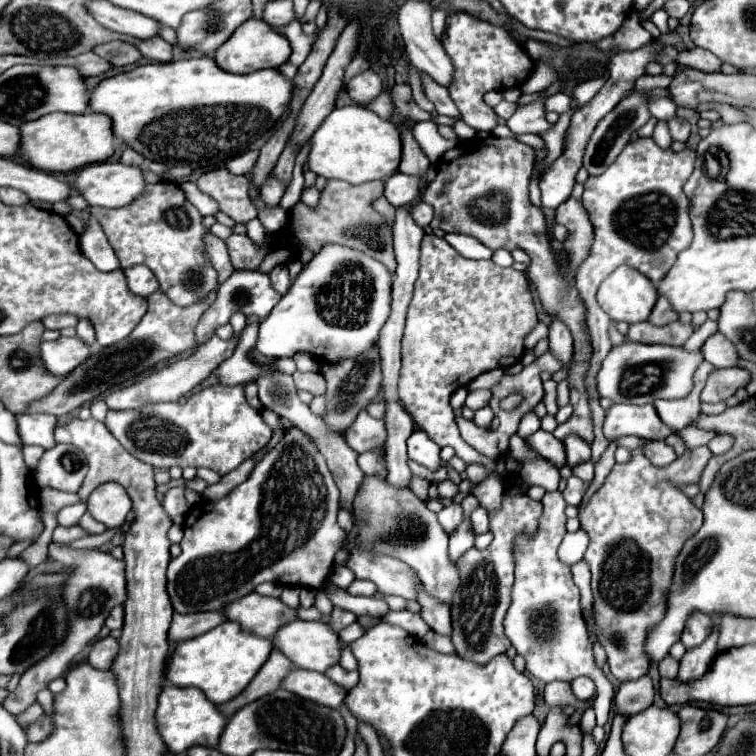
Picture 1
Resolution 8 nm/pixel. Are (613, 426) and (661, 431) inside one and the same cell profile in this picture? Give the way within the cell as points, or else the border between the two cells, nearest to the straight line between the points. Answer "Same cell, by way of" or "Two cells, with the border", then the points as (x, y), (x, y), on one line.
Same cell, by way of (618, 421)

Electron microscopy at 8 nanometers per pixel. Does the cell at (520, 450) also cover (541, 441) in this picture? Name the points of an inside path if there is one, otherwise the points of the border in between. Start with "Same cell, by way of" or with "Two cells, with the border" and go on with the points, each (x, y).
Two cells, with the border (526, 440), (545, 460), (548, 460), (552, 466), (559, 469)

